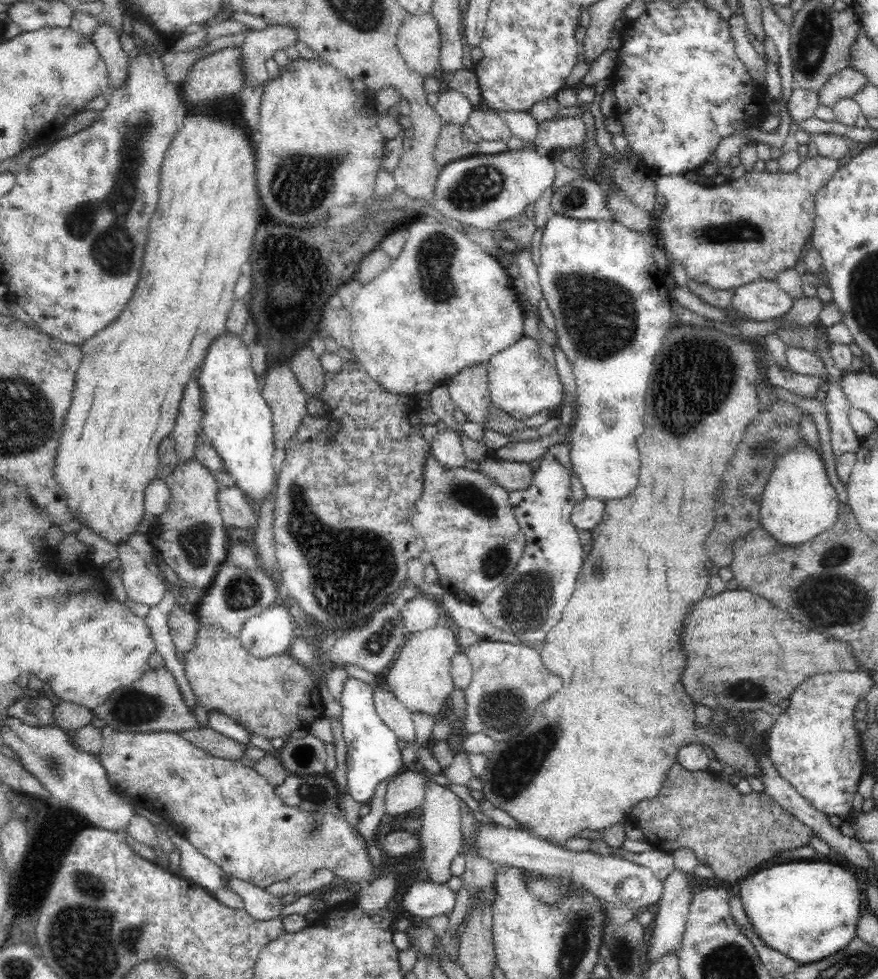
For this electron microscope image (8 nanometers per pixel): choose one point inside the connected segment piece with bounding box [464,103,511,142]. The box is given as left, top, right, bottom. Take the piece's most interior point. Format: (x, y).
(489, 126)

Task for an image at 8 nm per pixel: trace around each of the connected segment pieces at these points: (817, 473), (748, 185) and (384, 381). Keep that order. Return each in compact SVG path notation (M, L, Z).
M810 446L778 458L766 483L760 510L761 527L778 545L795 547L835 526L840 504L820 456Z
M803 158L794 174L752 172L736 182L724 179L715 186L686 180L685 176L656 176L656 196L666 198L656 232L657 242L665 247L675 264L684 264L687 278L720 290L737 289L764 279L774 281L779 272L795 266L796 260L809 246L815 216L817 192L834 178L841 166L838 161Z
M433 218L431 220L419 219L409 226L409 235L402 252L392 261L392 264L381 272L374 280L365 285L358 286L351 311L351 339L353 342L352 353L357 362L361 364L364 372L372 380L378 382L391 394L420 397L432 392L434 388L447 384L450 378L460 374L466 368L474 368L474 365L487 365L490 359L498 352L502 352L511 344L524 337L524 309L518 302L519 293L516 291L513 281L506 269L500 264L496 256L486 252L479 244L472 242L467 235L455 229L448 221Z

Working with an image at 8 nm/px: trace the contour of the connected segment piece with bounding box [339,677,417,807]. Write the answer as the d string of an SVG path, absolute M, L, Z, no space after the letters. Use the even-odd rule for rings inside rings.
M348 677L344 682L339 702L342 706L343 738L347 746L346 791L361 807L370 804L376 787L382 780L390 776L398 776L404 770L417 768L413 763L402 761L402 753L398 747L399 738L382 722L374 708L371 684Z

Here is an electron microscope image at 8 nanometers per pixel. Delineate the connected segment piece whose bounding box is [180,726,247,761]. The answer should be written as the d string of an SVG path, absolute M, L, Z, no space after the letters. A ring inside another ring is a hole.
M208 726L191 731L182 731L180 734L194 746L224 760L239 761L245 756L247 749L246 744L236 742Z

